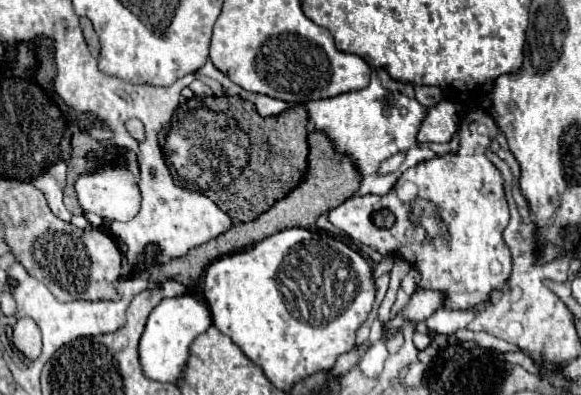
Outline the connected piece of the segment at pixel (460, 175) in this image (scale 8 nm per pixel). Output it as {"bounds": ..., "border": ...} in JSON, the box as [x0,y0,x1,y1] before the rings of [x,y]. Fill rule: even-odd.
{"bounds":[328,109,512,309],"border":[[[472,109],[462,113],[460,117],[460,125],[458,125],[458,151],[456,153],[446,153],[446,155],[436,155],[428,161],[422,161],[420,165],[408,169],[402,177],[400,177],[400,185],[404,181],[412,181],[418,185],[418,199],[428,201],[434,207],[434,221],[444,223],[446,225],[446,233],[440,237],[428,237],[428,233],[424,233],[424,227],[414,223],[410,219],[412,213],[412,205],[404,205],[398,195],[396,189],[392,189],[388,195],[364,195],[364,197],[350,197],[348,201],[344,201],[342,205],[338,205],[336,209],[328,211],[328,221],[338,227],[340,231],[344,231],[346,235],[350,235],[354,241],[360,241],[362,245],[382,253],[382,255],[400,255],[406,261],[412,263],[414,269],[420,271],[422,281],[420,287],[422,289],[438,289],[446,293],[446,301],[444,307],[448,309],[468,309],[468,307],[476,307],[480,303],[484,303],[490,293],[494,289],[502,289],[510,277],[510,269],[512,269],[512,257],[508,247],[502,241],[502,231],[508,225],[510,213],[508,213],[508,201],[504,195],[504,177],[502,173],[494,167],[494,163],[486,157],[486,151],[490,147],[490,143],[496,139],[498,135],[498,125],[496,121],[490,117],[490,113],[482,111],[482,109]],[[380,209],[390,209],[396,215],[396,225],[392,229],[380,229],[374,225],[372,213],[380,211]]]}

